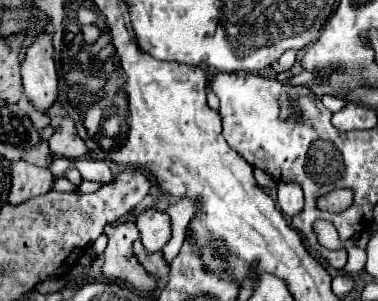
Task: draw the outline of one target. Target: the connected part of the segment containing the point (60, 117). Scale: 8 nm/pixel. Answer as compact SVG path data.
M61 105L51 109L51 113L47 113L47 115L51 117L51 127L55 129L53 137L49 139L49 147L57 157L79 159L81 155L85 155L89 151L85 141L77 135L73 119L67 115L67 111Z

